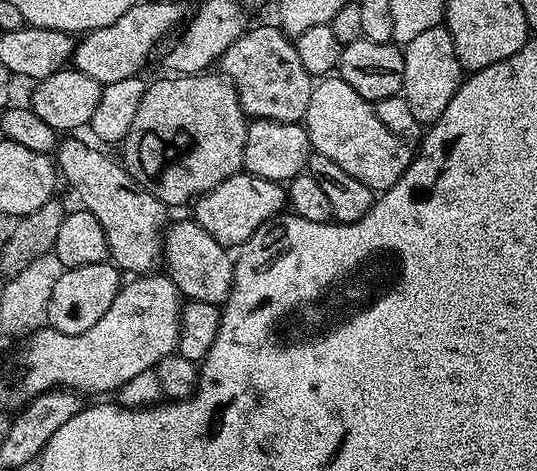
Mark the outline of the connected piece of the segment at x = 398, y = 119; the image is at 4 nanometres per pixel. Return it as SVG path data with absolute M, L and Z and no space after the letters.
M335 74L312 87L305 127L314 151L337 162L345 174L353 174L376 194L395 185L421 147L421 126L403 99L366 100Z

